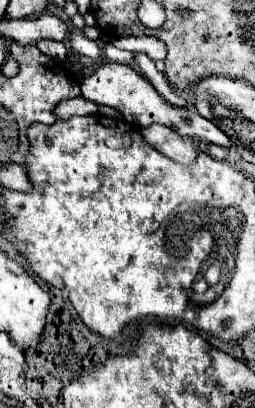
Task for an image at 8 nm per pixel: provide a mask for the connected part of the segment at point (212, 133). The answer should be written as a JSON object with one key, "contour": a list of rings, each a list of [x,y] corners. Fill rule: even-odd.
{"contour":[[[107,63],[101,65],[93,75],[81,79],[81,97],[87,101],[93,101],[97,105],[107,105],[113,109],[123,109],[125,107],[125,121],[135,123],[139,127],[149,127],[151,123],[163,123],[163,125],[177,125],[177,133],[189,135],[189,137],[199,137],[205,143],[221,145],[221,147],[233,147],[233,141],[209,119],[201,117],[193,107],[189,109],[177,109],[171,107],[155,89],[153,85],[137,75],[131,67],[127,65],[115,65]],[[125,67],[125,69],[123,69]]]}

